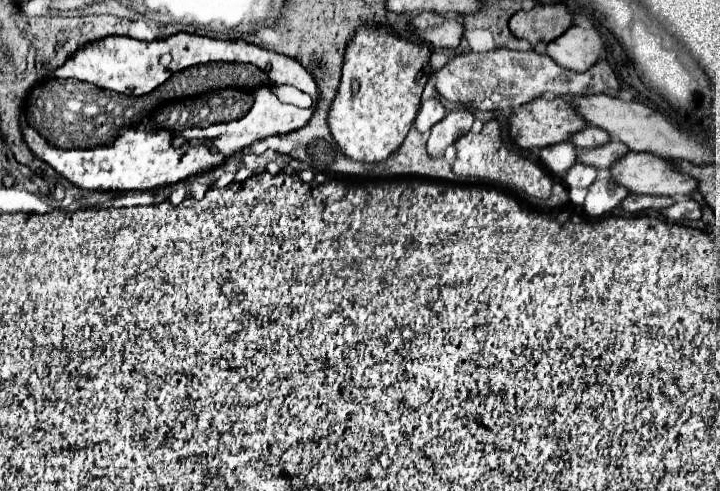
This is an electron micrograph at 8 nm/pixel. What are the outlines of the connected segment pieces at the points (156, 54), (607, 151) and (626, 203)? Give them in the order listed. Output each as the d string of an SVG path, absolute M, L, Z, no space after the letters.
M177 33L159 41L139 41L133 37L107 37L89 47L79 49L71 61L55 71L59 77L73 77L79 81L93 83L101 89L111 89L125 95L147 95L165 83L175 71L183 71L185 67L209 63L209 61L239 61L251 63L251 43L209 39L201 35Z
M611 141L611 143L603 145L603 147L597 147L597 149L591 149L591 151L583 151L577 161L593 165L597 169L609 169L627 153L629 153L629 149L625 147L625 143Z
M627 195L627 199L623 199L621 207L629 213L637 213L643 209L667 209L675 203L673 197L657 197L657 195Z

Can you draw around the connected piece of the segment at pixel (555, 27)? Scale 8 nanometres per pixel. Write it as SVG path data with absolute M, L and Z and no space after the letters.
M535 5L531 11L519 11L511 17L509 29L517 39L527 39L533 47L551 43L561 37L573 23L573 13L567 5Z

